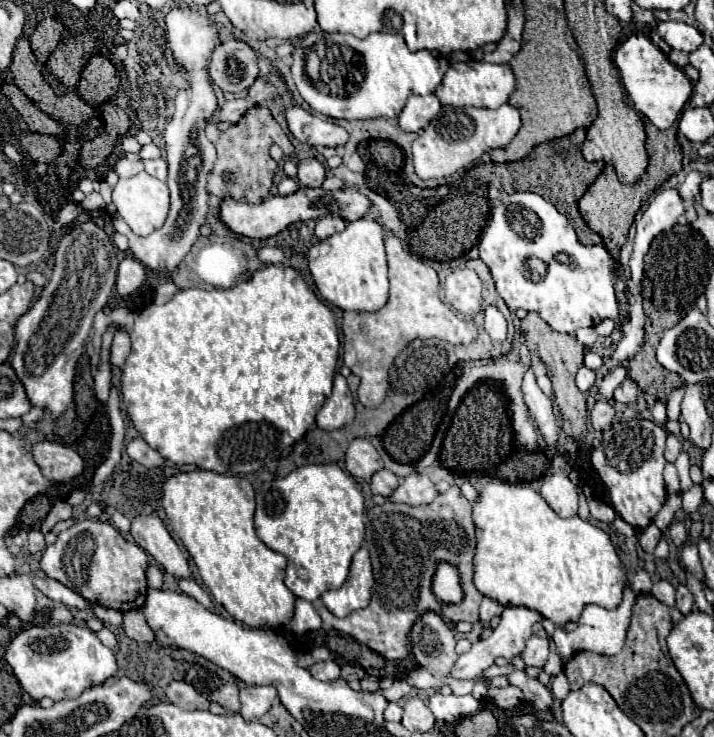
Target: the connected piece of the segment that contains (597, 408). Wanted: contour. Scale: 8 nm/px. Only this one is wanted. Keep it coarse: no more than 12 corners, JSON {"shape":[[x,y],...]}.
{"shape":[[598,399],[590,413],[594,429],[608,427],[614,419],[612,403]]}

